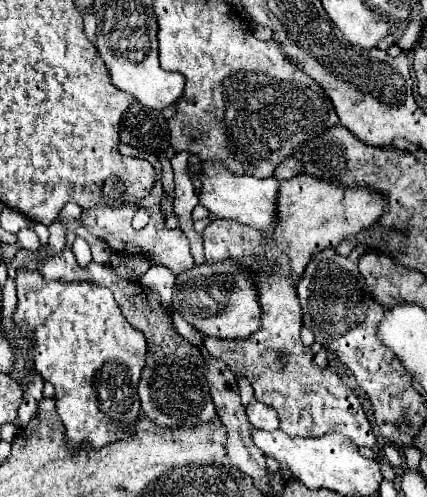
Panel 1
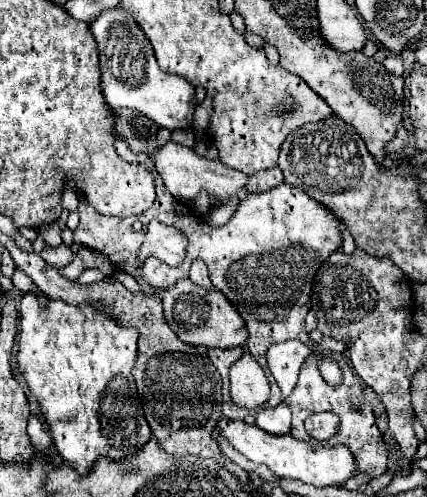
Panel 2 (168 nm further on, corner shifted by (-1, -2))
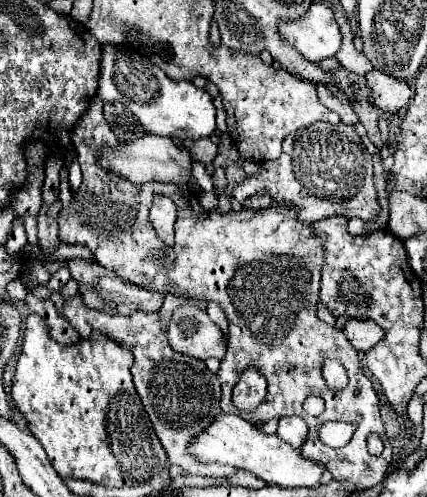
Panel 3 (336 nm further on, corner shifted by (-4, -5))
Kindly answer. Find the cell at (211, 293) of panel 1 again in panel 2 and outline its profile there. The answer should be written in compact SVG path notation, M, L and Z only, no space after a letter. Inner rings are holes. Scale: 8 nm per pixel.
M189 278L179 280L169 290L157 290L163 298L163 310L165 320L169 322L169 328L177 334L179 340L191 344L191 346L205 346L205 348L233 348L243 346L247 338L245 322L241 322L241 316L237 310L233 310L233 304L223 296L217 294L217 290L203 290L195 286Z

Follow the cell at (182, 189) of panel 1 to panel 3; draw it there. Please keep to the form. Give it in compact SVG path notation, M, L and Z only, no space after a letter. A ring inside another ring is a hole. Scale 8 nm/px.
M208 301L208 307L206 307L206 313L210 315L210 319L214 321L214 323L218 323L218 327L220 329L224 329L224 331L228 331L228 319L226 319L226 315L224 315L224 311L216 305L216 301Z

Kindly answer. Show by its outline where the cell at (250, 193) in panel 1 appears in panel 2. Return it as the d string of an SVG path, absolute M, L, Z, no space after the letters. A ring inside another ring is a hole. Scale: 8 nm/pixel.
M167 142L155 154L151 154L151 160L155 164L155 170L163 178L167 190L179 200L193 200L201 190L207 190L209 194L219 196L221 200L227 200L233 194L237 194L239 198L243 198L247 194L243 188L247 184L247 176L237 174L235 170L229 170L223 162L213 162L213 160L199 156L193 148L189 148L185 144Z

